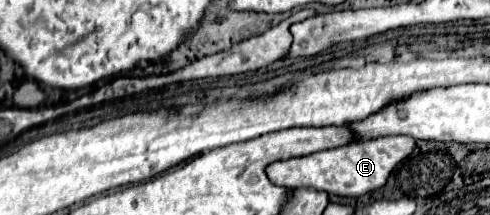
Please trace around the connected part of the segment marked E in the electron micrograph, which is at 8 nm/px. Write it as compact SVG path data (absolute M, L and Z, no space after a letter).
M405 135L379 137L373 141L347 143L341 147L317 151L317 153L311 153L305 157L277 161L277 163L271 163L265 171L267 171L267 177L271 179L271 183L275 183L279 187L289 187L289 189L309 187L315 191L325 191L329 195L361 197L365 193L381 189L387 183L393 169L413 153L415 145L417 145L417 141L413 137L405 137Z

